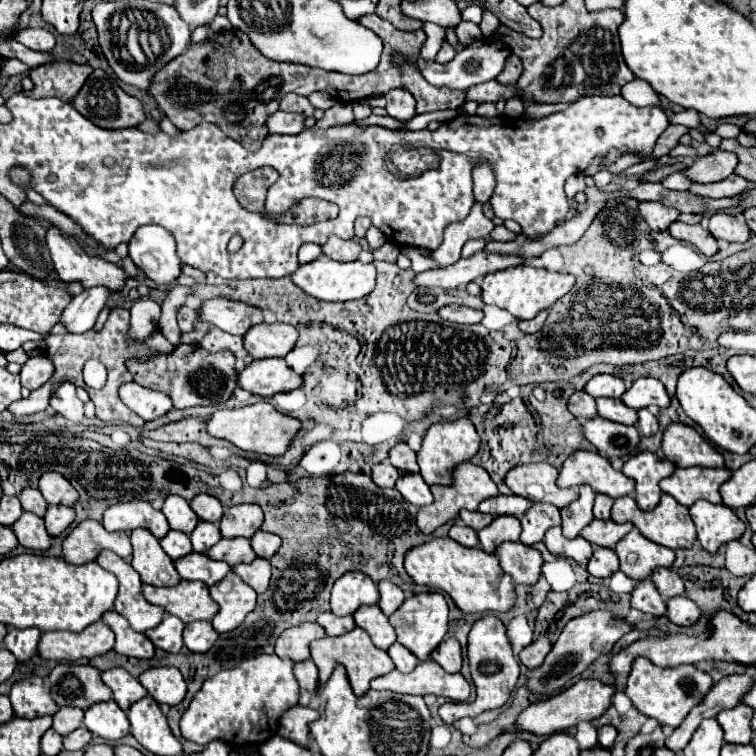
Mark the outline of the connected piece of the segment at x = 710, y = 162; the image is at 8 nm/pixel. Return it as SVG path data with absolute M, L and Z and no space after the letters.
M713 151L709 155L697 157L691 165L683 169L691 183L717 183L727 179L737 167L737 155L727 151Z

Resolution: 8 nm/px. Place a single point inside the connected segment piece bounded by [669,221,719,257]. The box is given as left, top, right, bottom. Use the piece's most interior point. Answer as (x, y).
(695, 234)

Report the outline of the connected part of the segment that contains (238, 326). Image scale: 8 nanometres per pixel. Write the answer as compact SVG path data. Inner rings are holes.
M227 299L203 301L201 317L227 333L241 337L249 331L249 327L263 323L263 313L259 307Z

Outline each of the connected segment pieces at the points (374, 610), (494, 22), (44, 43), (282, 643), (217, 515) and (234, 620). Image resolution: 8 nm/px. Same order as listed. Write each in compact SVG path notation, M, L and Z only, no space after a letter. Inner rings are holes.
M363 605L353 613L355 625L365 629L375 643L375 647L387 651L389 645L395 643L395 629L389 625L389 619L381 613L377 605Z
M483 13L483 21L481 21L481 31L483 31L483 35L485 37L491 37L491 33L493 31L497 31L497 27L499 27L499 19L493 15L493 13Z
M21 29L13 37L33 51L51 51L55 47L55 35L47 29Z
M303 623L283 631L275 643L275 653L279 657L289 657L299 663L309 659L309 645L315 639L325 637L325 631L317 623Z
M199 493L193 501L191 501L191 509L197 513L197 517L201 521L211 521L211 523L217 523L221 517L223 517L223 505L215 499L215 497L209 497L205 493Z
M229 571L227 577L213 585L209 591L213 601L219 605L219 613L211 621L217 633L233 631L243 623L247 613L255 609L257 593L253 593L253 589L249 589L249 585L245 585L233 571Z

